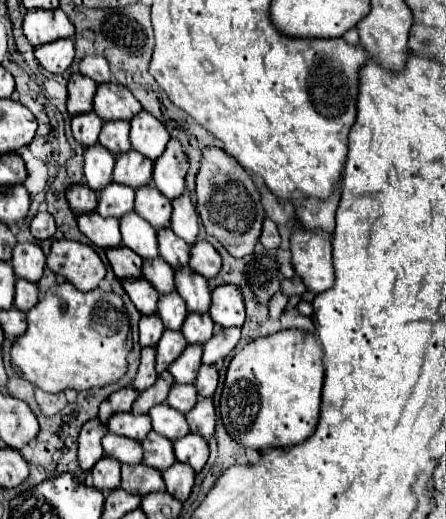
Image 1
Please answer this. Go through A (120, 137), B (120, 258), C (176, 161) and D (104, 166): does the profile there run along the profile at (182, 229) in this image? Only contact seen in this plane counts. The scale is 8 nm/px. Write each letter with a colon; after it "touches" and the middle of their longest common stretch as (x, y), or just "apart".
A: apart
B: apart
C: touches (179, 196)
D: apart

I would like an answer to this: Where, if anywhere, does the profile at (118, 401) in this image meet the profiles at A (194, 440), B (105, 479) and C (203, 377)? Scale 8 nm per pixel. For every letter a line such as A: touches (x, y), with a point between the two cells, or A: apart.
A: apart
B: apart
C: apart

